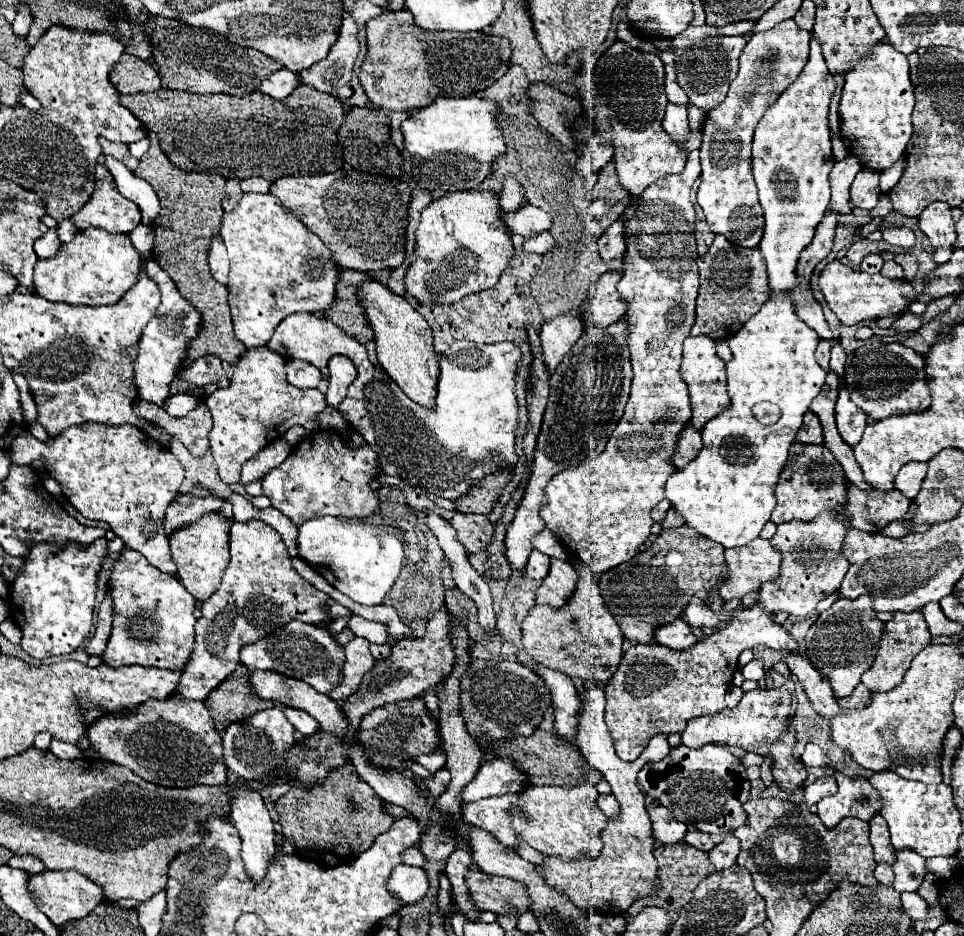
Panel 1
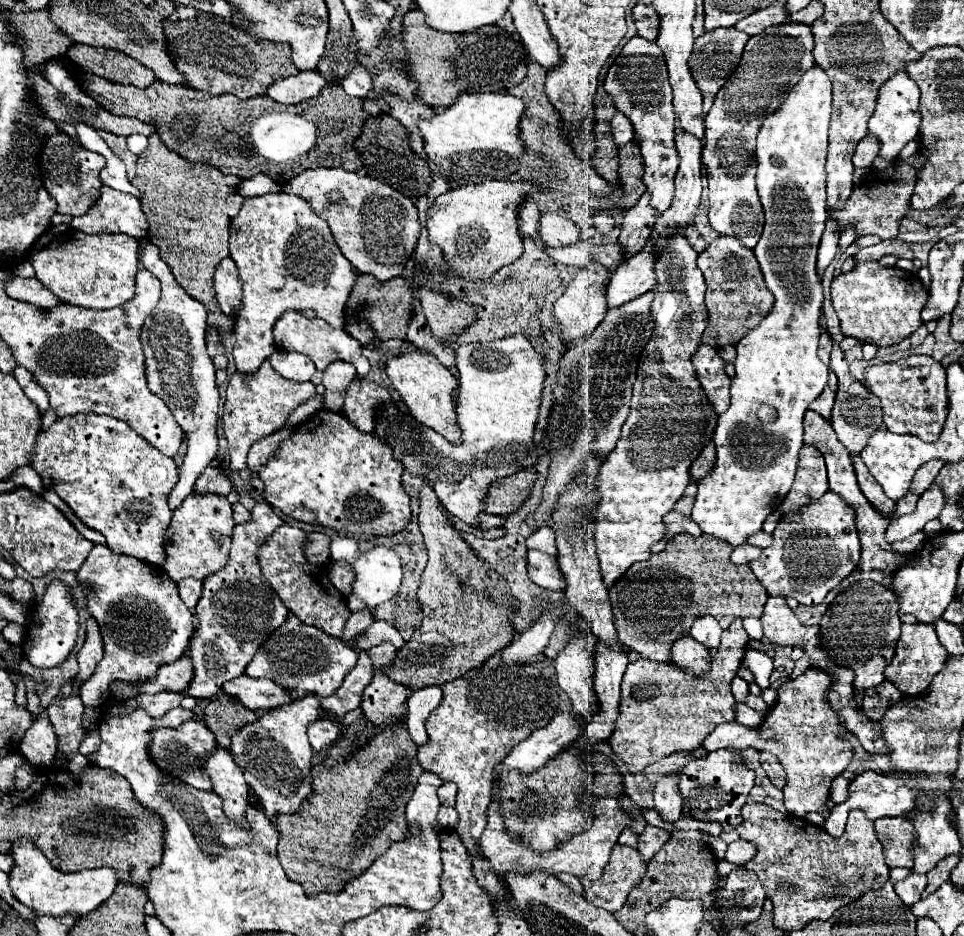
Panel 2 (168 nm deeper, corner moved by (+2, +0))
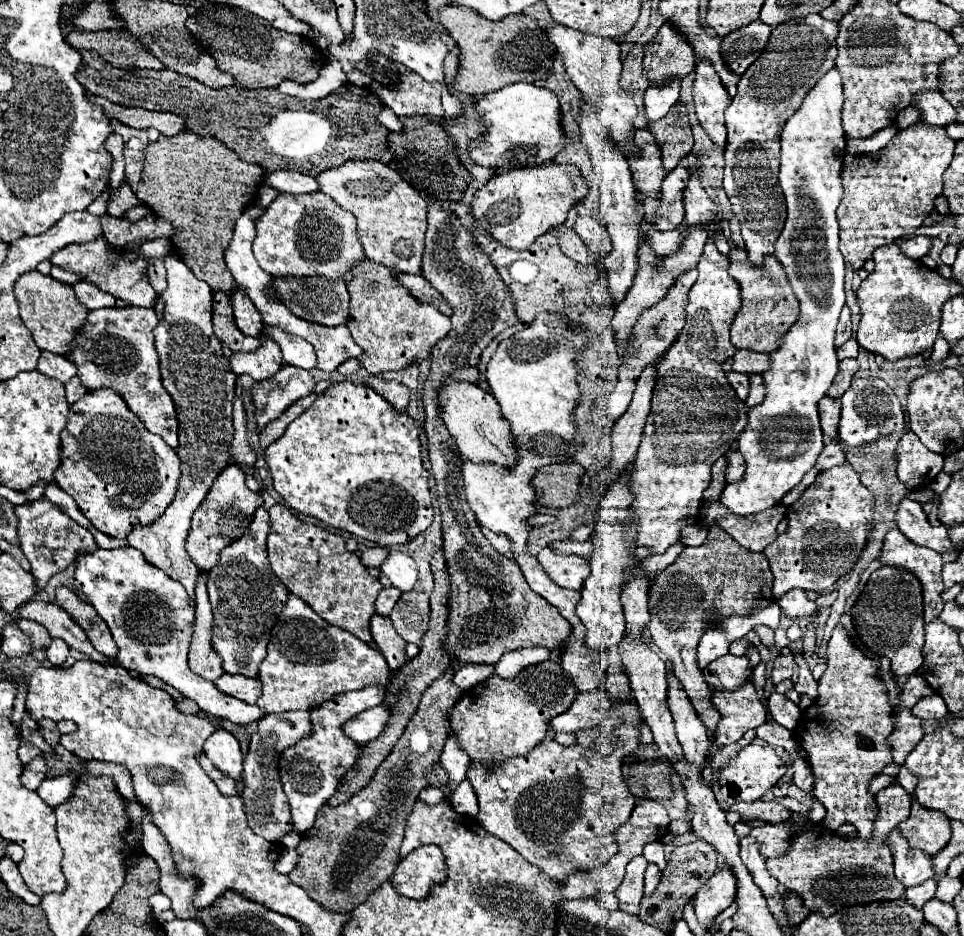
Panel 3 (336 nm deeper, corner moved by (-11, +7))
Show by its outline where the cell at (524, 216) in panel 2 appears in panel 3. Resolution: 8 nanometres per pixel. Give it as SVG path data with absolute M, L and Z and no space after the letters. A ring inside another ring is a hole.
M556 224L552 230L554 230L556 236L558 236L558 246L560 246L560 250L562 250L568 258L572 258L572 260L576 260L576 262L580 262L580 264L596 264L596 260L592 260L592 258L588 256L588 248L584 246L584 242L580 240L580 236L578 236L572 228L568 228L566 224Z

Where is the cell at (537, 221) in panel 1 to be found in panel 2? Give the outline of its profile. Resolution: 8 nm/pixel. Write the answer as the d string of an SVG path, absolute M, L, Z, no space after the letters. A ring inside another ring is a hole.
M541 215L541 237L549 247L575 245L581 239L581 229L561 215Z

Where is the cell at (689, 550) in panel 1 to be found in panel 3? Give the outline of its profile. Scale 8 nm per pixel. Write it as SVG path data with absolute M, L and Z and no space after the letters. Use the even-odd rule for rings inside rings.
M717 525L709 527L701 546L686 546L670 566L650 580L648 612L652 620L646 624L646 634L666 654L672 664L672 674L682 682L684 692L708 730L716 728L720 714L716 714L716 708L706 700L710 686L704 682L702 670L696 662L696 648L708 626L706 618L710 610L714 610L716 616L752 616L772 602L772 570L768 558L762 552L750 552L740 546Z

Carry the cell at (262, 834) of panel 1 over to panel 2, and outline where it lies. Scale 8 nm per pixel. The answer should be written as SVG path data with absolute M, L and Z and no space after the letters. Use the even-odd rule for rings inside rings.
M215 747L205 759L205 771L213 783L213 791L223 801L223 811L231 821L247 825L243 817L249 807L249 785L245 783L243 771L227 749Z

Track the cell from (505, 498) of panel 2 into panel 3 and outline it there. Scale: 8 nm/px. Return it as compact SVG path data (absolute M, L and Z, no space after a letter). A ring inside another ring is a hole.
M574 462L550 464L534 472L530 484L536 502L546 508L564 508L576 502L582 466Z

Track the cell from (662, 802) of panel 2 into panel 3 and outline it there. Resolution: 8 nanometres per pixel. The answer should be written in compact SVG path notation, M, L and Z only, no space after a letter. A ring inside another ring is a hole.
M668 674L668 706L670 706L672 718L674 718L678 742L684 750L684 760L690 766L702 768L712 742L710 742L706 726L698 718L692 702L684 694L684 690L674 674Z

